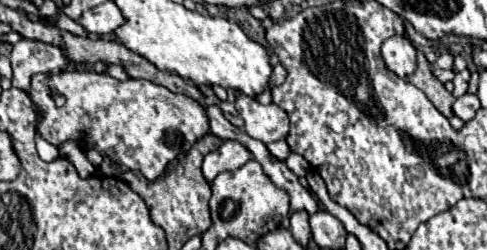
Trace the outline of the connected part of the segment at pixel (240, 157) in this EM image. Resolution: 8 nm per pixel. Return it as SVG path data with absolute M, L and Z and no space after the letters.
M226 141L220 149L208 153L202 163L202 173L206 181L214 181L214 177L222 171L236 171L244 163L248 163L252 153L240 141Z

